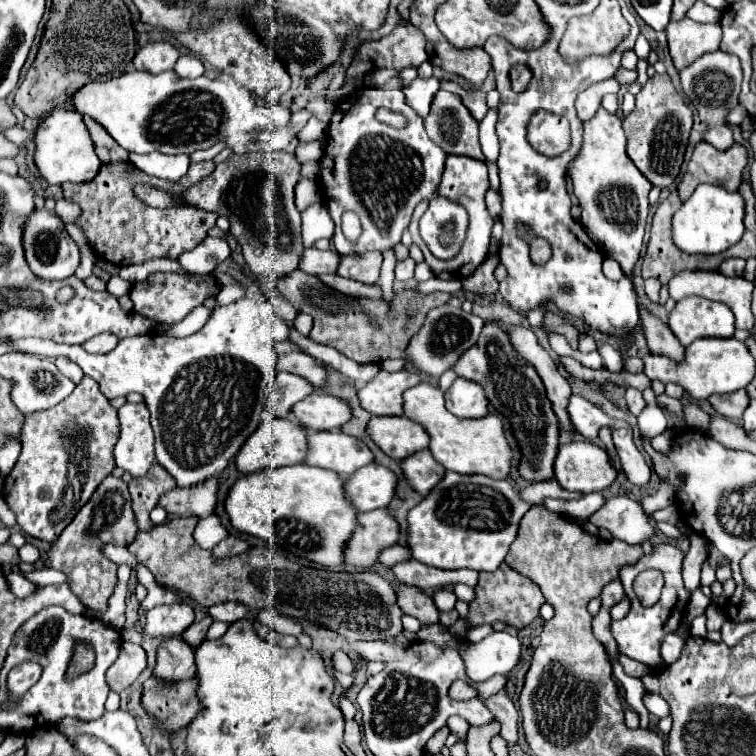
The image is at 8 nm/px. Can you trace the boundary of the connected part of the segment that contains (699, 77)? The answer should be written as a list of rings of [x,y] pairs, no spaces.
[[[722,50],[704,54],[696,62],[692,62],[688,68],[684,68],[680,72],[680,80],[682,80],[684,94],[690,98],[690,102],[694,102],[694,108],[698,110],[698,114],[710,114],[706,118],[706,124],[710,128],[708,128],[704,140],[708,144],[712,144],[714,148],[728,150],[734,144],[734,140],[732,140],[732,132],[730,132],[730,128],[728,128],[722,114],[728,114],[728,110],[738,104],[740,82],[742,82],[742,68],[740,68],[738,56],[726,54]]]

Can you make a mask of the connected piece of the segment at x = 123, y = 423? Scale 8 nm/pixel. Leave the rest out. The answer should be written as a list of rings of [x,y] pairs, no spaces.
[[[124,404],[118,408],[120,438],[114,448],[116,466],[132,476],[144,476],[154,462],[154,434],[146,404]]]

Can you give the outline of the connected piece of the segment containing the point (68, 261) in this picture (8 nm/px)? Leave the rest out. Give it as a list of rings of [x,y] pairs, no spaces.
[[[46,200],[42,208],[36,208],[28,218],[22,232],[22,248],[30,270],[42,280],[64,280],[74,274],[80,264],[80,254],[74,240],[66,234],[62,224],[56,224],[60,216],[54,210],[54,200]]]

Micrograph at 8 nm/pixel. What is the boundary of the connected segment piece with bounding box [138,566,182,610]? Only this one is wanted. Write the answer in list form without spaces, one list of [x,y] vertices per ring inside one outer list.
[[[140,566],[140,572],[138,572],[138,580],[140,580],[140,584],[148,590],[148,596],[146,596],[146,600],[142,602],[142,608],[144,610],[150,610],[150,606],[154,604],[176,604],[178,602],[178,596],[182,596],[182,594],[176,594],[174,590],[168,590],[168,588],[164,588],[164,586],[160,586],[156,580],[154,580],[154,576],[152,576],[152,572],[148,572],[148,568],[144,568],[144,566]]]

